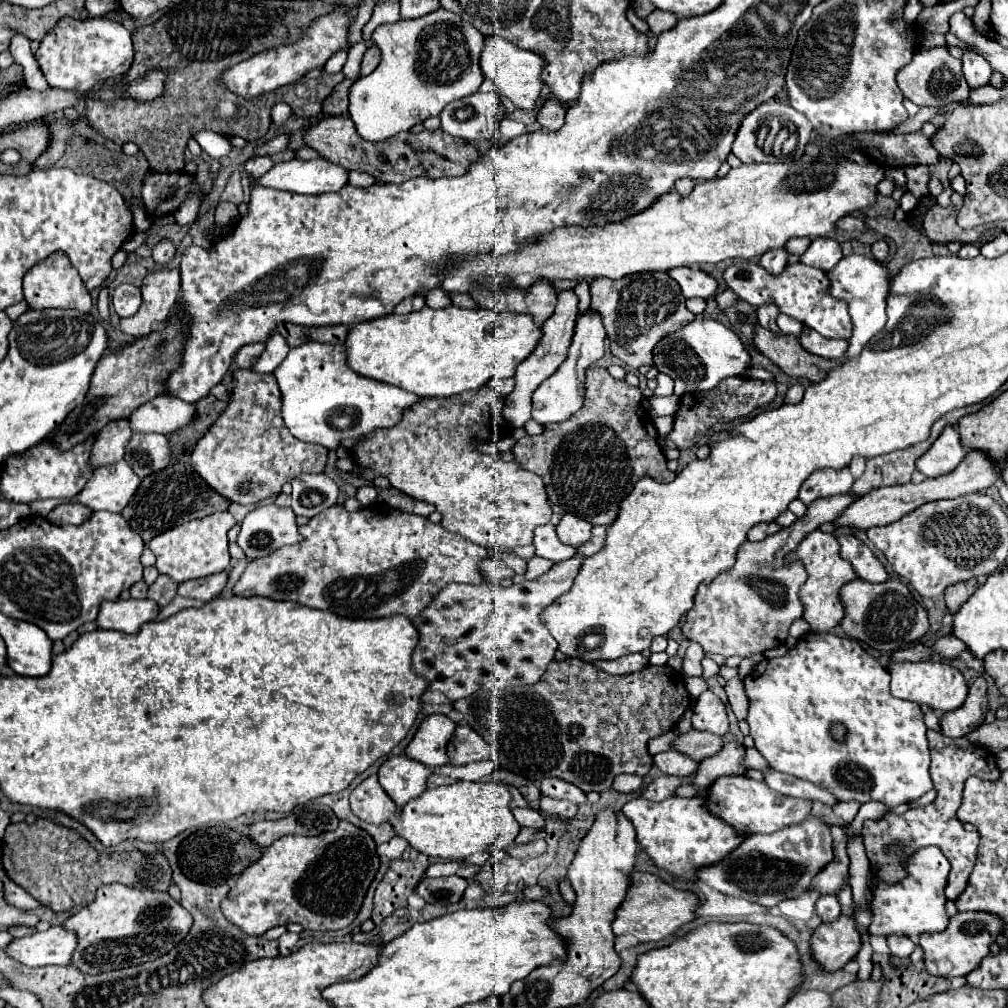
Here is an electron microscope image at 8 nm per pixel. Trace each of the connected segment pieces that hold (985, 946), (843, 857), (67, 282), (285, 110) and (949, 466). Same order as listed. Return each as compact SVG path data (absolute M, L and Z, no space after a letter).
M958 912L950 918L946 930L920 934L918 946L924 950L924 966L934 976L966 976L984 956L990 954L990 944L1002 932L1002 920L988 912Z
M828 824L832 838L834 838L834 862L830 866L824 866L818 872L818 878L814 878L814 886L810 886L808 892L820 892L824 894L838 894L844 884L850 880L850 860L846 854L846 842L844 842L844 830L838 824Z
M50 254L50 258L38 262L24 278L24 300L30 310L48 310L48 308L76 308L82 312L90 312L92 298L86 290L80 274L74 270L66 254Z
M280 102L278 106L272 108L272 120L276 122L276 126L282 126L282 124L290 118L290 114L292 114L292 110L290 110L290 106L284 104L284 102Z
M948 426L938 436L938 440L928 448L928 452L922 454L922 458L918 458L916 468L926 478L938 478L952 472L962 462L964 456L966 456L966 450L960 444L960 436L956 428Z

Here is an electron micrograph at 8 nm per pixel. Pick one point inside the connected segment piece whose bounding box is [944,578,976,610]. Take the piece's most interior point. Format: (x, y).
(955, 595)

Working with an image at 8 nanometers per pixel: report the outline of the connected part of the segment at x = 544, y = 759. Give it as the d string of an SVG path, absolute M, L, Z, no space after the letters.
M566 658L566 660L560 660L560 662L552 662L546 670L546 674L542 676L540 682L532 684L532 686L522 686L522 688L508 688L508 690L496 690L496 692L478 692L478 694L472 694L464 700L456 700L454 702L454 708L458 712L462 712L464 720L492 746L492 760L496 762L496 766L500 768L506 768L510 772L516 772L532 782L540 782L542 778L548 778L548 776L556 776L556 778L562 778L574 786L578 786L582 792L604 792L612 786L612 780L618 776L618 774L638 774L638 776L646 776L652 768L652 756L648 754L648 740L662 734L662 732L668 732L678 720L680 716L684 714L684 710L688 708L690 704L690 698L688 698L688 692L684 688L684 676L680 676L676 670L668 668L668 666L646 666L642 668L640 672L632 672L632 674L624 674L624 676L612 676L612 674L606 674L604 670L588 664L588 662L582 662L578 658Z

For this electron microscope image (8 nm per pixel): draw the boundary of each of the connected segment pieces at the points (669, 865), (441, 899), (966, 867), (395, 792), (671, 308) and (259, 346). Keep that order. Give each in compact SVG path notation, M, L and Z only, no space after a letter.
M672 796L664 802L652 802L646 798L634 798L624 805L622 812L636 828L636 842L642 852L658 866L684 882L694 882L696 872L702 866L720 862L726 854L736 850L746 836L738 834L732 826L726 826L722 818L706 810L704 798L680 798Z
M448 876L448 878L422 878L422 882L416 886L416 894L420 894L428 904L448 906L462 898L468 882L460 876Z
M928 730L928 744L930 744L930 754L932 754L932 782L936 790L934 802L922 806L922 808L912 808L904 814L888 814L882 820L864 820L862 836L866 844L866 854L874 866L878 866L878 878L884 882L898 882L904 878L902 870L902 858L918 850L920 846L934 844L938 846L944 856L950 860L952 870L950 878L946 884L946 898L956 900L968 886L968 878L974 870L976 856L978 856L978 832L966 832L962 828L962 822L956 816L956 810L962 802L962 788L966 778L978 776L984 780L996 780L1000 776L1000 770L996 766L996 756L980 746L972 744L966 738L946 738L942 732Z
M404 754L390 756L378 770L382 788L396 802L398 808L426 790L426 780L430 774L432 770L428 766L422 766L420 762L414 762Z
M642 272L620 280L596 278L590 282L590 296L590 308L602 318L612 354L630 368L640 368L644 364L650 366L656 342L694 320L694 314L684 306L686 298L682 296L680 286L668 276L668 272Z
M252 342L250 346L242 346L242 350L234 354L234 362L240 368L250 368L260 358L262 352L264 352L264 342Z

